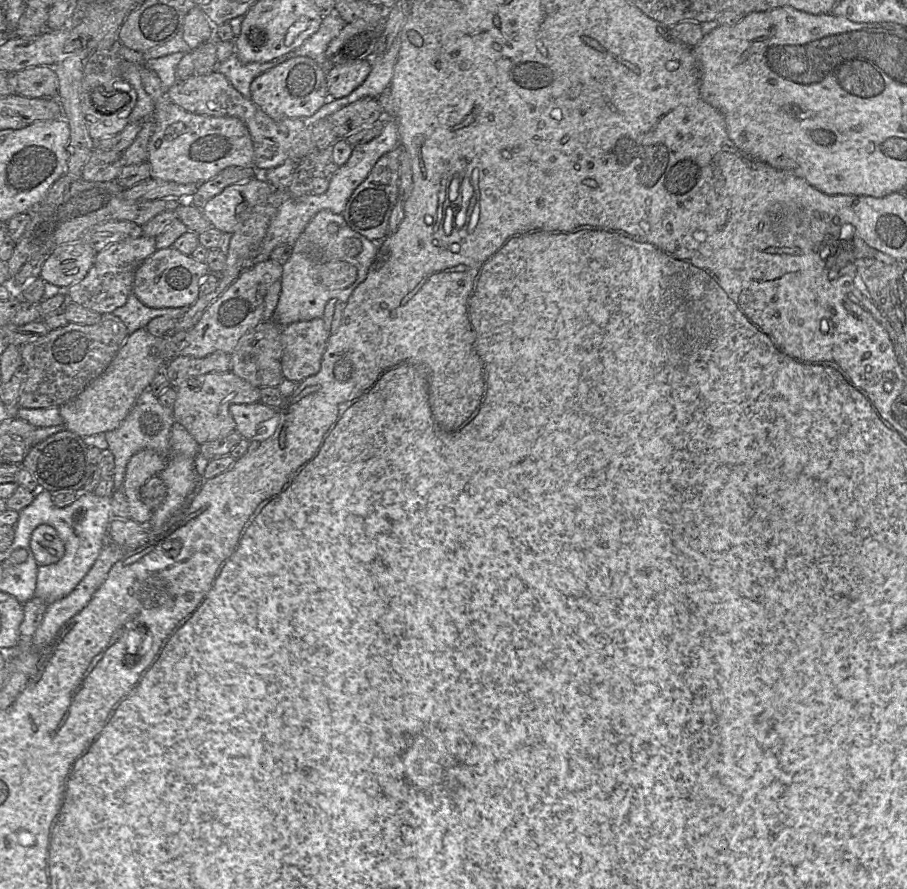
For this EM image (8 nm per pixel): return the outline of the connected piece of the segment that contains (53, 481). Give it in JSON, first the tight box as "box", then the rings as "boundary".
{"box":[22,430,87,495],"boundary":[[[63,430],[33,446],[22,466],[36,479],[39,489],[47,490],[52,495],[64,492],[81,493],[87,478],[87,448],[82,437]]]}

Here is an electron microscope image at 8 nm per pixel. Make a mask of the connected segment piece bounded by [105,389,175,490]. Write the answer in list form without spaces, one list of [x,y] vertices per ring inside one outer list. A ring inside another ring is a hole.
[[[145,389],[121,424],[116,429],[105,432],[108,449],[114,456],[114,490],[123,490],[127,463],[135,453],[143,449],[152,449],[167,458],[170,451],[170,432],[174,422],[173,409],[161,405],[158,397],[149,389]]]

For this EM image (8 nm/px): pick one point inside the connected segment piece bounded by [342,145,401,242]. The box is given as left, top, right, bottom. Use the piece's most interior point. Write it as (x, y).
(367, 212)

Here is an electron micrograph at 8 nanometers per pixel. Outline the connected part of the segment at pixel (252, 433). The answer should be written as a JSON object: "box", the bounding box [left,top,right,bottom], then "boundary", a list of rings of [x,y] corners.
{"box":[229,402,277,440],"boundary":[[[261,402],[232,404],[229,412],[236,424],[235,431],[247,440],[266,439],[277,425],[277,409]]]}

